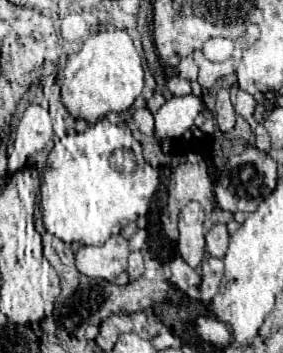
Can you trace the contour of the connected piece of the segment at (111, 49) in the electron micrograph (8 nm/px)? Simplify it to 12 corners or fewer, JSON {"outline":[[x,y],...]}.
{"outline":[[123,29],[67,57],[61,99],[97,123],[143,91],[143,63]]}

